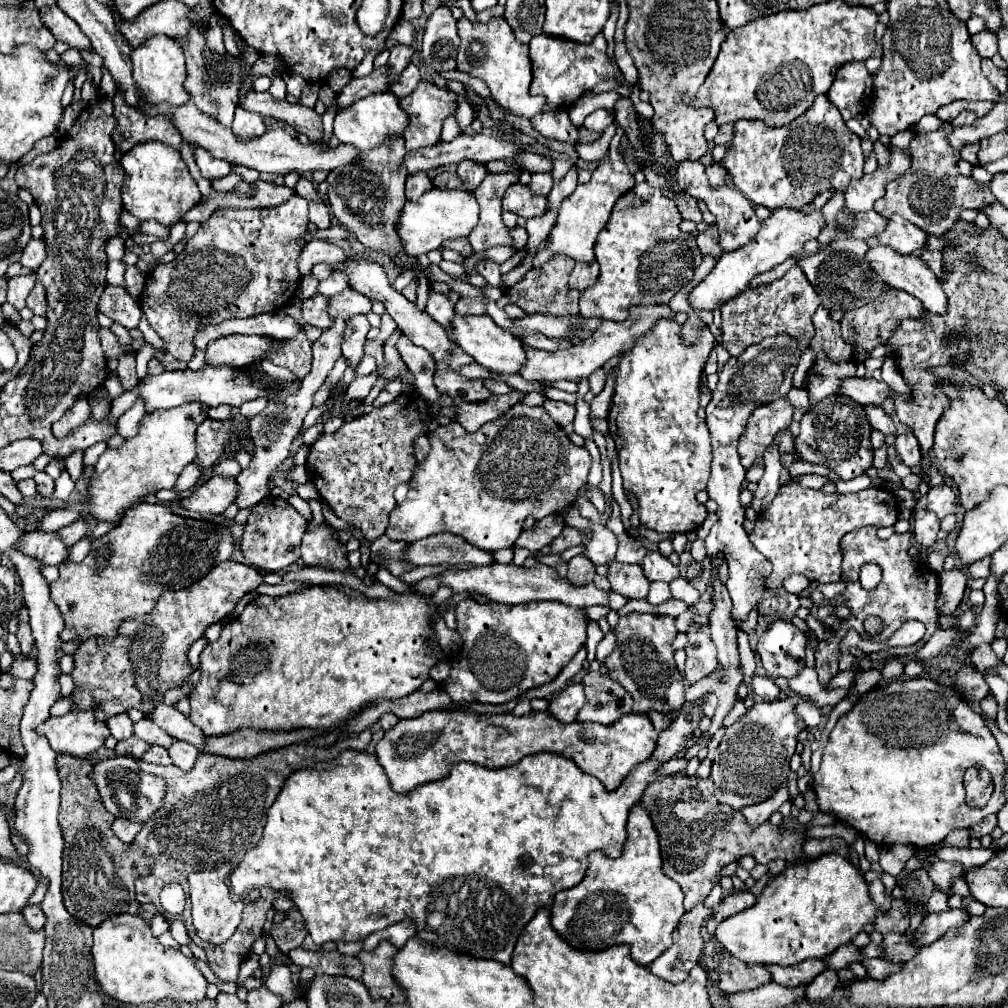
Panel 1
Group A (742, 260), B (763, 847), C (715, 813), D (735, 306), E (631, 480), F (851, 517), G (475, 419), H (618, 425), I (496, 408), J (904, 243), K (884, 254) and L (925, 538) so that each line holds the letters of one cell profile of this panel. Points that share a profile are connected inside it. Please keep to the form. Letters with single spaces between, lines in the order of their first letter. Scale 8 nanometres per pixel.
A
B C
D
E H
F
G I
J
K
L

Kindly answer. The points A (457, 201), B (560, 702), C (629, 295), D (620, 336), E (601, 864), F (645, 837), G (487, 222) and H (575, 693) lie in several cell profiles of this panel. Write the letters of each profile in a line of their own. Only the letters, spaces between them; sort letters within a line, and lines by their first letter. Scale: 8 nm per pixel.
A
B H
C
D
E F
G

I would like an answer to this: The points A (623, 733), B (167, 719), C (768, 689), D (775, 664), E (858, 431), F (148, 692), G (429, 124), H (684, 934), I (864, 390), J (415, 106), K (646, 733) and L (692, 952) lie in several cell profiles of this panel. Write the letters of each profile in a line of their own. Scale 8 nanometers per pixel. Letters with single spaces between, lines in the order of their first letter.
A K
B
C
D
E
F
G J
H L
I

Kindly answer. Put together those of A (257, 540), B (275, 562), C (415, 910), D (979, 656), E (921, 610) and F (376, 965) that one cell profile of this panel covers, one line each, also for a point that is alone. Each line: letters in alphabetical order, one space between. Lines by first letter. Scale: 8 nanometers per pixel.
A B
C
D
E
F

